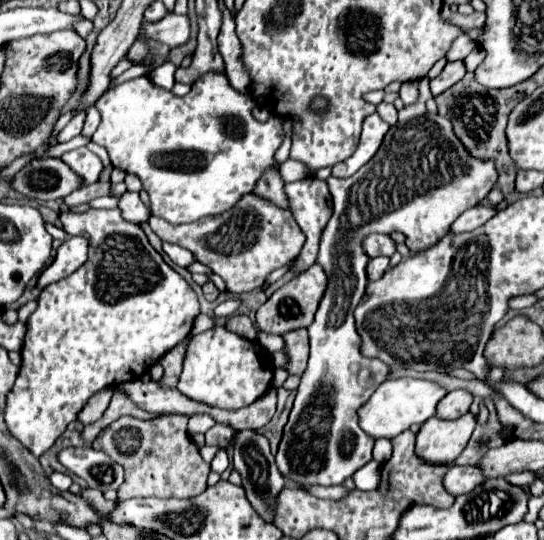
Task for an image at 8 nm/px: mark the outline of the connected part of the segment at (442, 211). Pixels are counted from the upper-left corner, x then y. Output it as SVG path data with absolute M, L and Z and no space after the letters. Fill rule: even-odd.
M420 96L420 100L416 104L404 106L398 112L398 122L394 126L390 126L376 156L368 164L364 164L354 176L348 176L348 178L330 176L326 180L330 194L334 198L334 214L322 232L318 264L324 268L324 272L328 276L328 286L320 300L316 318L308 326L308 334L310 334L308 368L302 374L298 394L294 400L294 408L290 412L288 424L284 426L284 436L282 436L278 454L276 454L276 464L278 464L278 470L282 472L282 476L300 486L342 484L358 468L362 468L366 462L372 460L374 440L366 432L360 430L356 410L388 378L388 366L384 362L380 362L378 358L366 358L360 354L362 340L354 326L354 308L366 294L366 284L368 284L366 264L370 262L370 258L366 256L366 250L362 250L362 240L376 232L384 232L384 234L402 232L402 234L406 234L406 246L410 248L412 254L426 250L426 248L434 246L442 236L448 234L450 224L464 210L480 204L484 200L484 196L492 190L492 186L498 178L494 162L472 158L466 152L466 148L460 144L460 140L454 136L450 120L430 114L424 106L424 102L426 102L424 98L426 96ZM324 426L328 428L328 436L324 442L326 448L324 448L324 462L322 462L322 450L318 450L314 446L314 442L316 442L316 434L322 434Z

